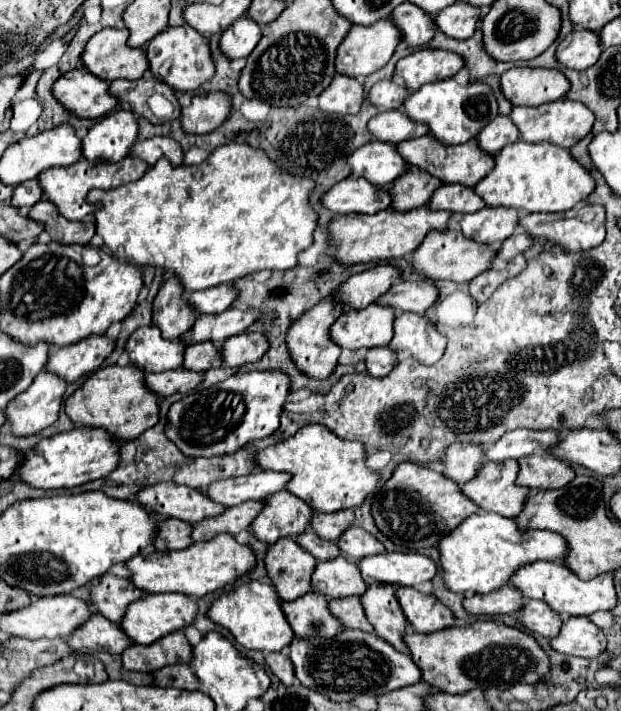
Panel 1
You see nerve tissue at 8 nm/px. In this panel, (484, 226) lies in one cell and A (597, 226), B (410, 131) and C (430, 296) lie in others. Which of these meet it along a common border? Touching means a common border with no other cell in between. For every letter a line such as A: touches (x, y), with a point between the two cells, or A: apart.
A: touches (519, 221)
B: apart
C: apart

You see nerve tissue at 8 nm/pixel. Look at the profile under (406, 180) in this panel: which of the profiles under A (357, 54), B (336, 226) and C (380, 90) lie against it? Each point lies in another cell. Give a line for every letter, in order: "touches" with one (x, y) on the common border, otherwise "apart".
A: apart
B: touches (407, 210)
C: apart

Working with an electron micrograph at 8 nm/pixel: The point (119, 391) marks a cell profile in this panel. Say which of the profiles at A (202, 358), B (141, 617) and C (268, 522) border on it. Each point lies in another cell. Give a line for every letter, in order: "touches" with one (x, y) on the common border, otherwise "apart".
A: apart
B: apart
C: apart

